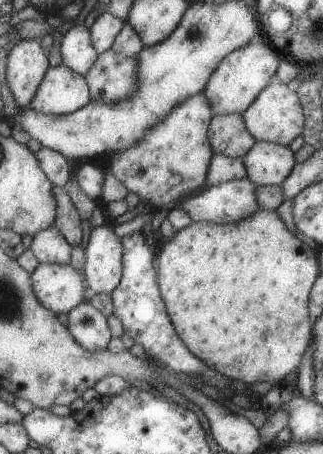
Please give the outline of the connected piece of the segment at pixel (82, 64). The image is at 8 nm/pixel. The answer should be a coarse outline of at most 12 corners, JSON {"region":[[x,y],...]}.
{"region":[[73,23],[60,45],[63,65],[85,77],[99,55],[91,32]]}

